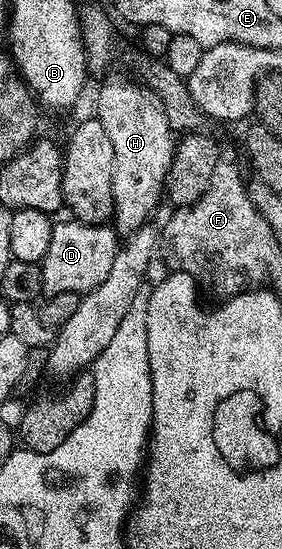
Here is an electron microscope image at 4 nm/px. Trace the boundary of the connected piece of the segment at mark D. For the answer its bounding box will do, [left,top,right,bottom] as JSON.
[40,217,120,295]

